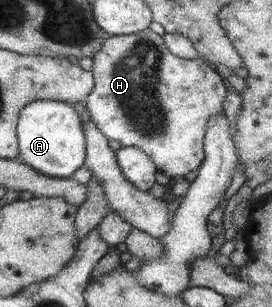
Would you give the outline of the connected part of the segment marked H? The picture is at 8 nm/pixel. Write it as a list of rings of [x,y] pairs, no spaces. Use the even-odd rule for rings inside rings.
[[[144,28],[144,30],[134,32],[130,35],[110,36],[110,38],[100,46],[100,49],[93,55],[91,60],[92,70],[90,70],[90,72],[92,73],[94,84],[92,90],[84,98],[84,105],[86,111],[88,111],[88,114],[91,116],[91,121],[98,127],[98,131],[100,131],[107,140],[117,140],[122,147],[140,148],[140,150],[152,160],[155,169],[157,171],[160,170],[164,176],[169,176],[169,178],[185,176],[188,172],[197,170],[200,166],[200,162],[202,162],[204,158],[202,140],[204,140],[204,132],[206,132],[206,122],[208,122],[212,116],[223,114],[224,112],[222,102],[224,102],[226,92],[230,90],[225,82],[225,78],[220,77],[212,65],[206,63],[199,57],[187,62],[180,57],[174,56],[164,47],[163,39],[154,34],[149,28]]]

